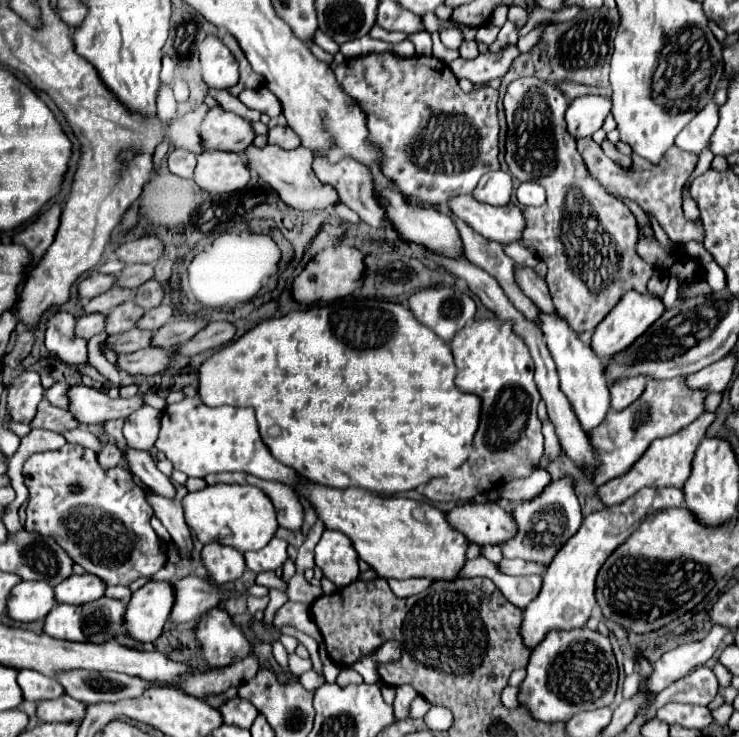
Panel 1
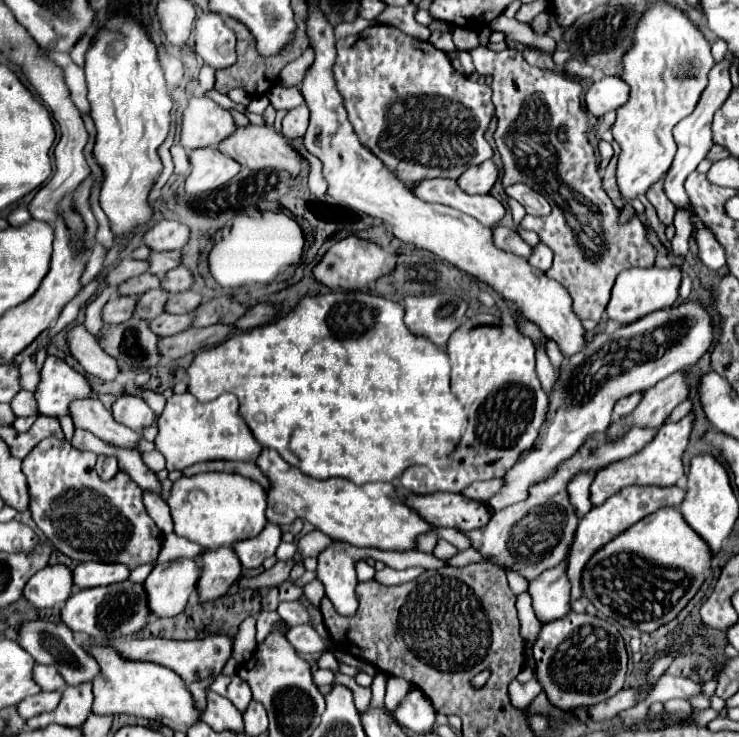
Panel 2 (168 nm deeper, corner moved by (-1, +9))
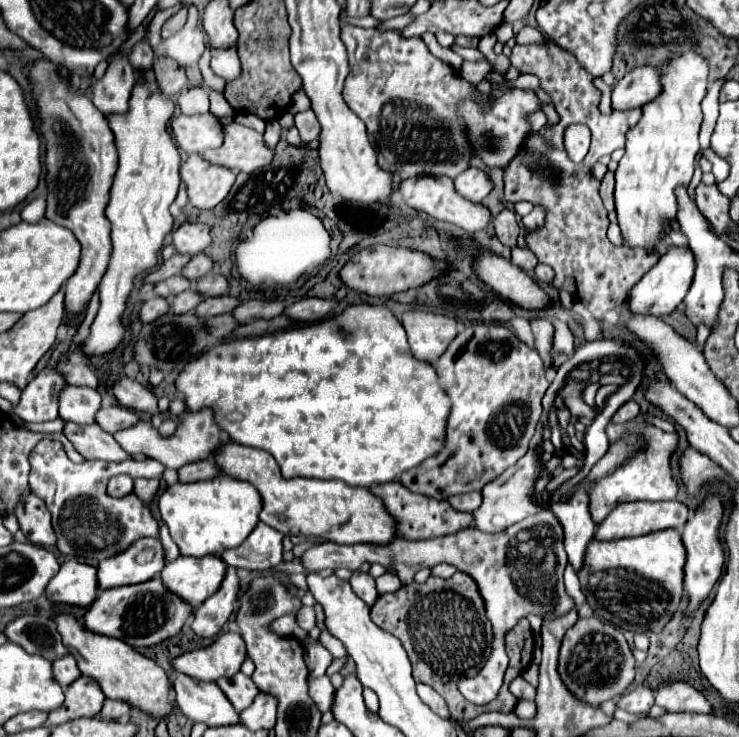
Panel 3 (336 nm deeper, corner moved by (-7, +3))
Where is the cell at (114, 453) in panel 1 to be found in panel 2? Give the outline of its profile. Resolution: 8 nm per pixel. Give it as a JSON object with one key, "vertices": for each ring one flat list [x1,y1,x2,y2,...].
{"vertices":[[100,455,100,457,98,457,98,463,96,463,96,471,98,471,98,475,100,475,104,481,108,481,108,479,112,479,120,469,118,469,118,463,116,463,114,457,104,457,104,455]]}

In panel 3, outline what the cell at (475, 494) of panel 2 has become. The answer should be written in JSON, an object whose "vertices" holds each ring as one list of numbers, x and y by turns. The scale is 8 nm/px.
{"vertices":[[472,491,472,493,462,493,462,495,454,495,448,499,450,505,456,511,468,511,472,513,474,509,478,509,478,505,482,503,482,493,480,491]]}

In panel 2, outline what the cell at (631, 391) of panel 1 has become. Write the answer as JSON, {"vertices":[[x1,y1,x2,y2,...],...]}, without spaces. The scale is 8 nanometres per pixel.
{"vertices":[[634,393,634,395,628,395,624,399,620,399,616,405,614,405,614,413,612,413,612,419,620,419,628,413,632,413,632,409,640,403,642,399,642,393]]}

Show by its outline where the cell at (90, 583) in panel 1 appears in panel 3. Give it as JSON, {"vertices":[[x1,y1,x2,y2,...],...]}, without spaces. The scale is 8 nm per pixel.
{"vertices":[[138,541,128,553,98,563,98,587,112,589,148,581,164,569,164,551,158,541]]}

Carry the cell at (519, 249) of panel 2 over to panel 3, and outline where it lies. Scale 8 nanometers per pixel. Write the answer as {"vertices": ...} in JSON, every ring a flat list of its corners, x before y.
{"vertices":[[502,211,494,217,494,231,496,231,496,237,500,239,500,243,504,247,510,247,514,249,518,243,518,235,520,235,520,227,516,223,516,215,514,211]]}

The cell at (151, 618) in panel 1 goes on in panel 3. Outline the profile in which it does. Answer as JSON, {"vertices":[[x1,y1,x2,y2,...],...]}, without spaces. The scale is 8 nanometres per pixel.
{"vertices":[[180,555,176,561,162,569,160,577,170,593,178,595,182,601,196,609,220,587,224,571,226,565,222,565,220,557]]}

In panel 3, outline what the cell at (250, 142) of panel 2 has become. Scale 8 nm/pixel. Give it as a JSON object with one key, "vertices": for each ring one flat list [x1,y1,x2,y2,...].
{"vertices":[[238,123,224,125,224,133,222,147,204,153,210,163,226,165,234,173,252,173,272,163,276,153,266,145,262,133]]}

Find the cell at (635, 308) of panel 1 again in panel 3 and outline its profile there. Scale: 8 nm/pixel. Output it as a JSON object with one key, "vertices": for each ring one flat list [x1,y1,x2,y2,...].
{"vertices":[[670,247,668,253,660,257,660,261,630,289,630,299,628,299,628,311,634,315,650,315,654,317,664,317,670,315,686,297,690,283,694,277,694,255,690,249,682,247]]}

